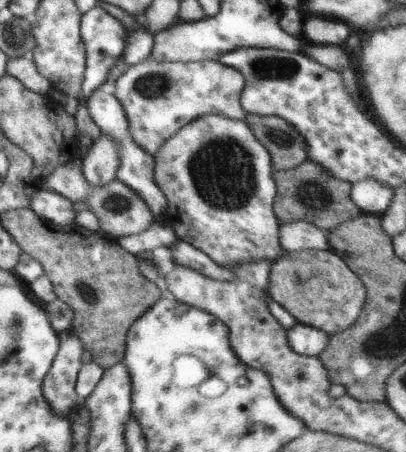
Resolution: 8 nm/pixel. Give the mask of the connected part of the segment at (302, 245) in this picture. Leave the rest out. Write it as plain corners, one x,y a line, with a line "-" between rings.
306,220
280,225
279,236
286,252
329,249
327,233

